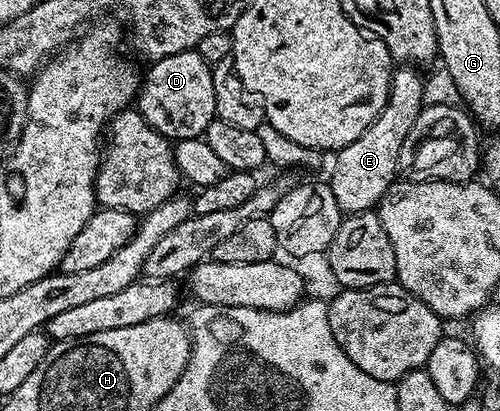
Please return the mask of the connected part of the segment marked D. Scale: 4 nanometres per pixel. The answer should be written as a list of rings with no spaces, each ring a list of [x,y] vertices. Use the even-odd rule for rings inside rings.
[[[193,50],[182,54],[170,54],[161,60],[151,61],[147,66],[148,73],[143,73],[138,93],[138,111],[144,115],[146,122],[150,122],[150,126],[158,130],[158,134],[165,136],[169,142],[203,137],[206,126],[210,126],[210,122],[217,119],[212,65],[207,64]]]

